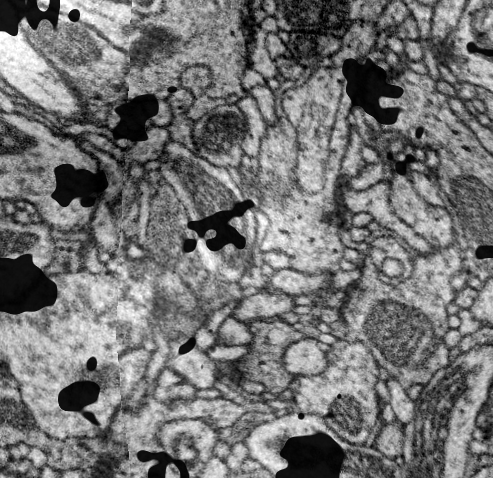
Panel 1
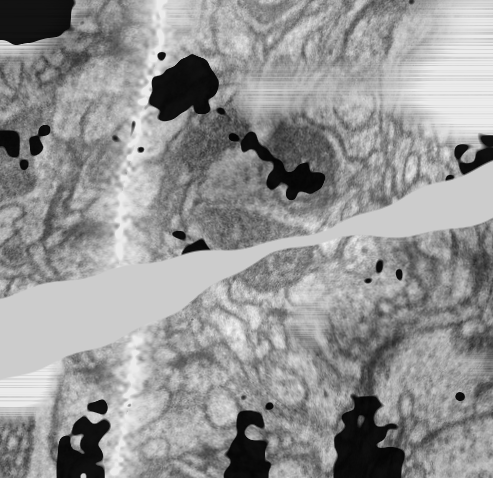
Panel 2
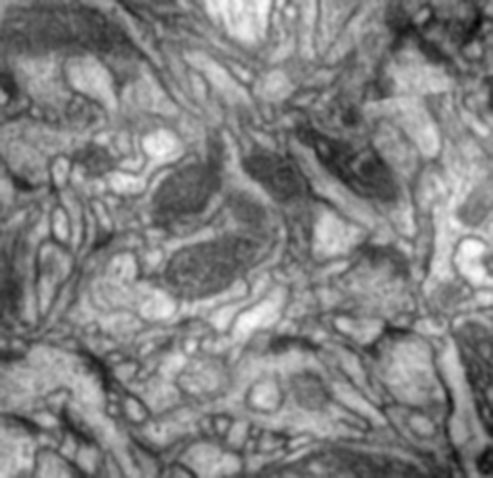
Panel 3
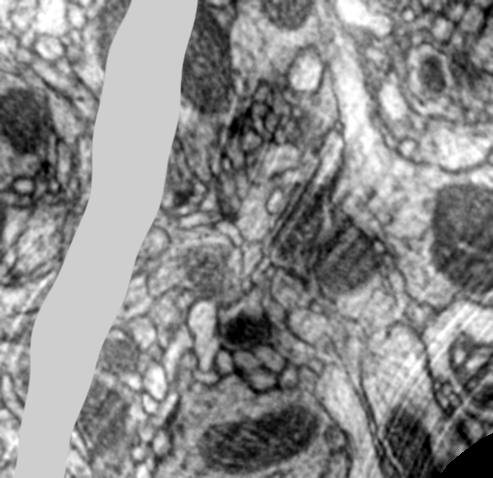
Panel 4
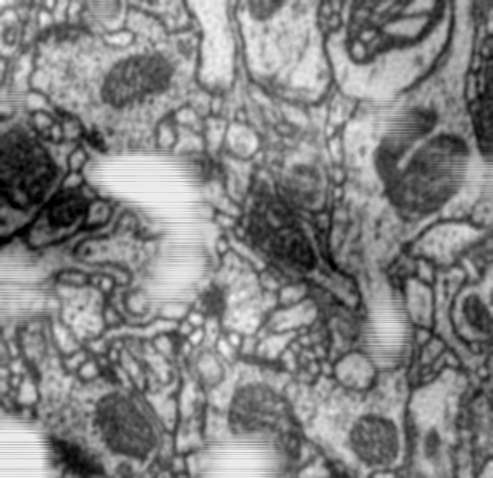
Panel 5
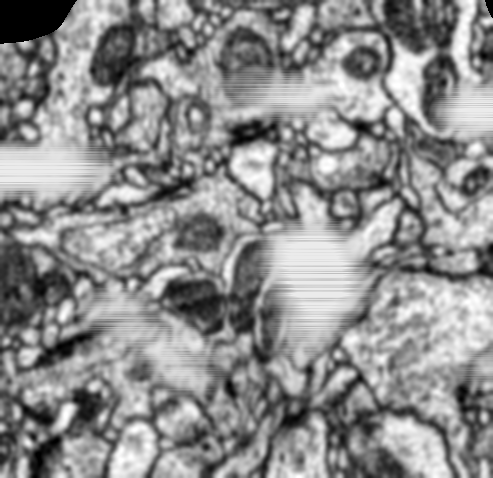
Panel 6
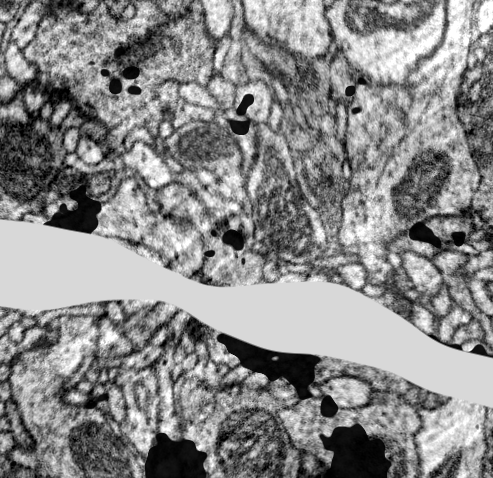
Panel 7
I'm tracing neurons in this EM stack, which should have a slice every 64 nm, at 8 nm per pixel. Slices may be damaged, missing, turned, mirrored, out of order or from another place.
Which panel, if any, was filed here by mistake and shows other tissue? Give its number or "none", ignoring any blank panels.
none

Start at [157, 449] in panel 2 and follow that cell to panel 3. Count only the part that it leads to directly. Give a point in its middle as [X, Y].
[345, 431]

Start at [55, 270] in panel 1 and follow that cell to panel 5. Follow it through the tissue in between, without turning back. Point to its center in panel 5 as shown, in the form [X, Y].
[341, 108]

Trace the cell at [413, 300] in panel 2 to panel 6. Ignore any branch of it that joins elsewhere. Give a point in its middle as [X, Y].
[22, 216]

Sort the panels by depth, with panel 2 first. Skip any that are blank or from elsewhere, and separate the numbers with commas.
2, 3, 6, 1, 7, 5, 4

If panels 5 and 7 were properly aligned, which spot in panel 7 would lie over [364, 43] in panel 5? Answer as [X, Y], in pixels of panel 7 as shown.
[363, 19]

